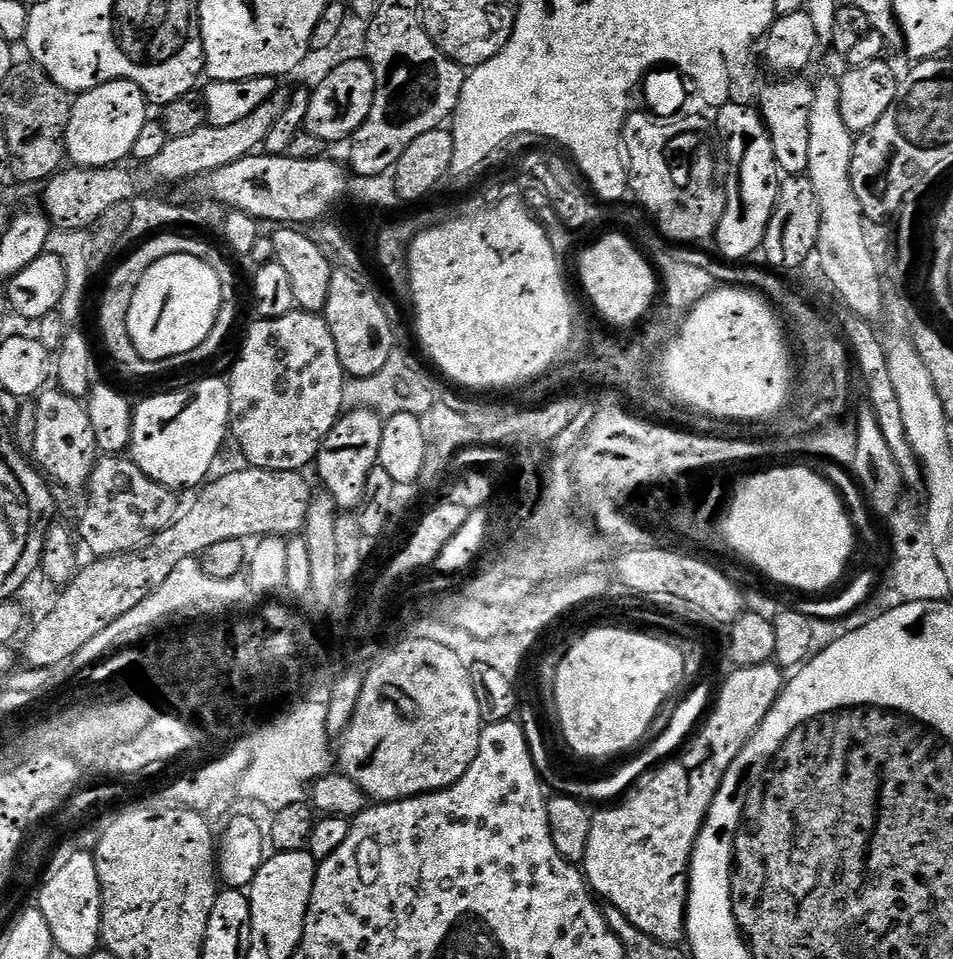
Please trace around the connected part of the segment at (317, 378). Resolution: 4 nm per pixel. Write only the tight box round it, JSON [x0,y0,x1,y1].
[227,310,346,472]

